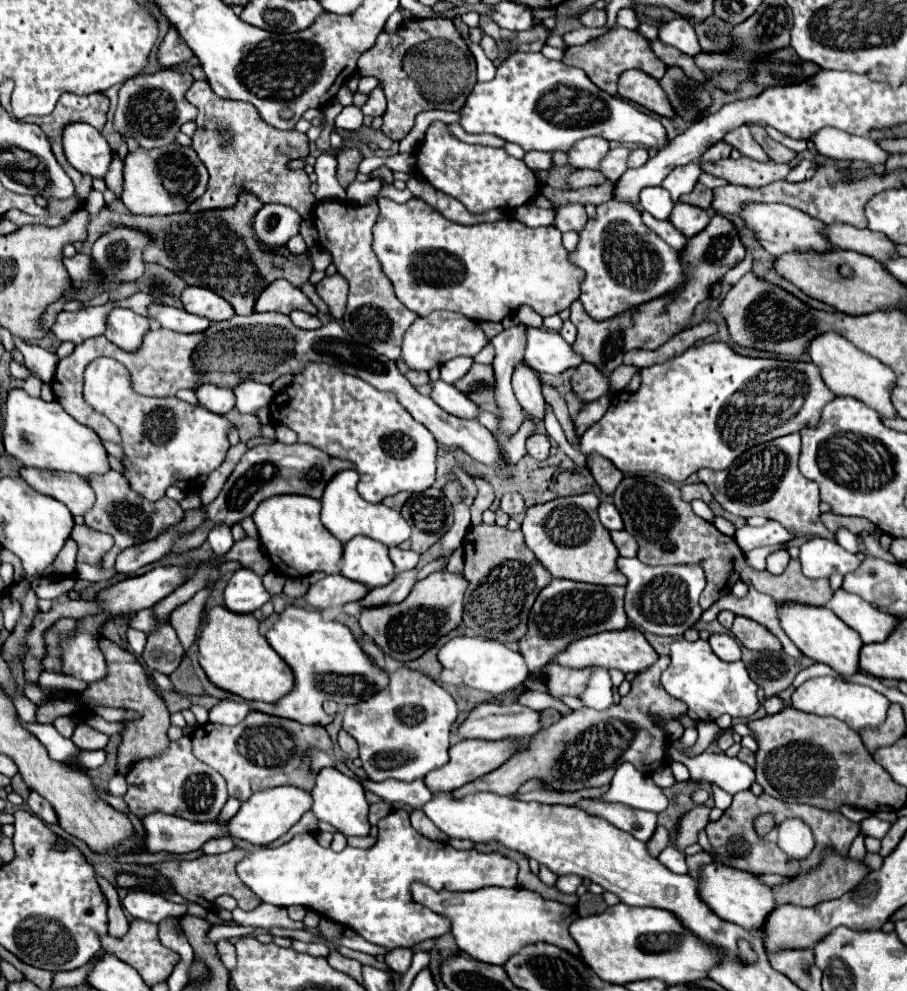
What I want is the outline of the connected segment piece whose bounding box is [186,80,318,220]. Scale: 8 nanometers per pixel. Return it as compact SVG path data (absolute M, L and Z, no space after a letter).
M198 80L190 86L190 90L186 92L186 100L198 108L198 116L196 116L196 132L192 136L192 148L196 150L198 158L204 162L204 166L210 172L210 182L206 192L194 200L188 210L190 212L200 212L200 210L214 210L214 208L230 208L236 204L238 194L240 192L250 192L256 198L260 198L262 204L284 204L294 208L298 214L302 214L304 220L312 218L314 206L316 206L316 198L310 194L310 180L308 174L304 170L290 170L288 162L296 160L296 158L304 158L304 154L308 154L308 136L302 132L280 132L274 130L272 126L268 126L260 116L258 110L248 104L248 102L228 102L218 98L210 84L206 80Z

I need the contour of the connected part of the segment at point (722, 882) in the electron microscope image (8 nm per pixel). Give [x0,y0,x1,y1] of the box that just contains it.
[700,864,776,934]

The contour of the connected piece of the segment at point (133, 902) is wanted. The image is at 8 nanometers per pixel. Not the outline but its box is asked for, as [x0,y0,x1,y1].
[121,889,188,922]

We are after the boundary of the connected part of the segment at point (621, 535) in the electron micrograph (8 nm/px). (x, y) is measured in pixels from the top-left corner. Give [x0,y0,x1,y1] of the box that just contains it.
[612,530,638,558]

